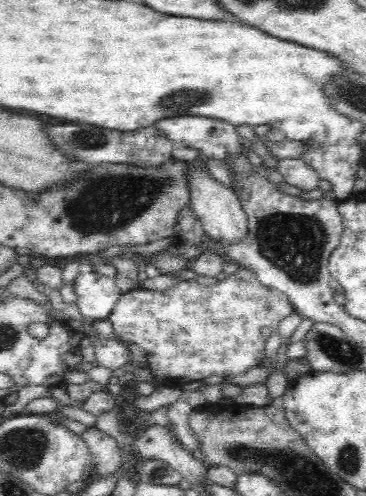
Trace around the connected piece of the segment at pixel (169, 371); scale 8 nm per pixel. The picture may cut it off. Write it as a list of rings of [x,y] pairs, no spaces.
[[[240,267],[236,273],[208,286],[200,285],[192,279],[176,281],[166,290],[138,287],[122,293],[108,320],[118,339],[126,344],[137,344],[145,350],[147,368],[152,371],[158,384],[180,389],[196,386],[196,383],[211,376],[227,379],[259,366],[260,360],[265,356],[266,340],[277,330],[280,321],[293,311],[293,306],[284,293],[266,288],[252,271]]]

